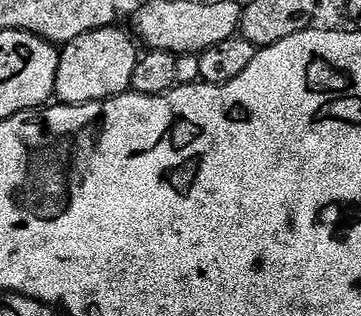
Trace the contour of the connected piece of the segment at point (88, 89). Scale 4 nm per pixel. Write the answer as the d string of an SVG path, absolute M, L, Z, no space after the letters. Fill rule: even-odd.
M120 26L99 28L63 45L60 48L55 99L61 104L89 104L111 100L113 96L122 96L129 91L134 66L138 66L142 52L133 33L128 32L123 32Z

